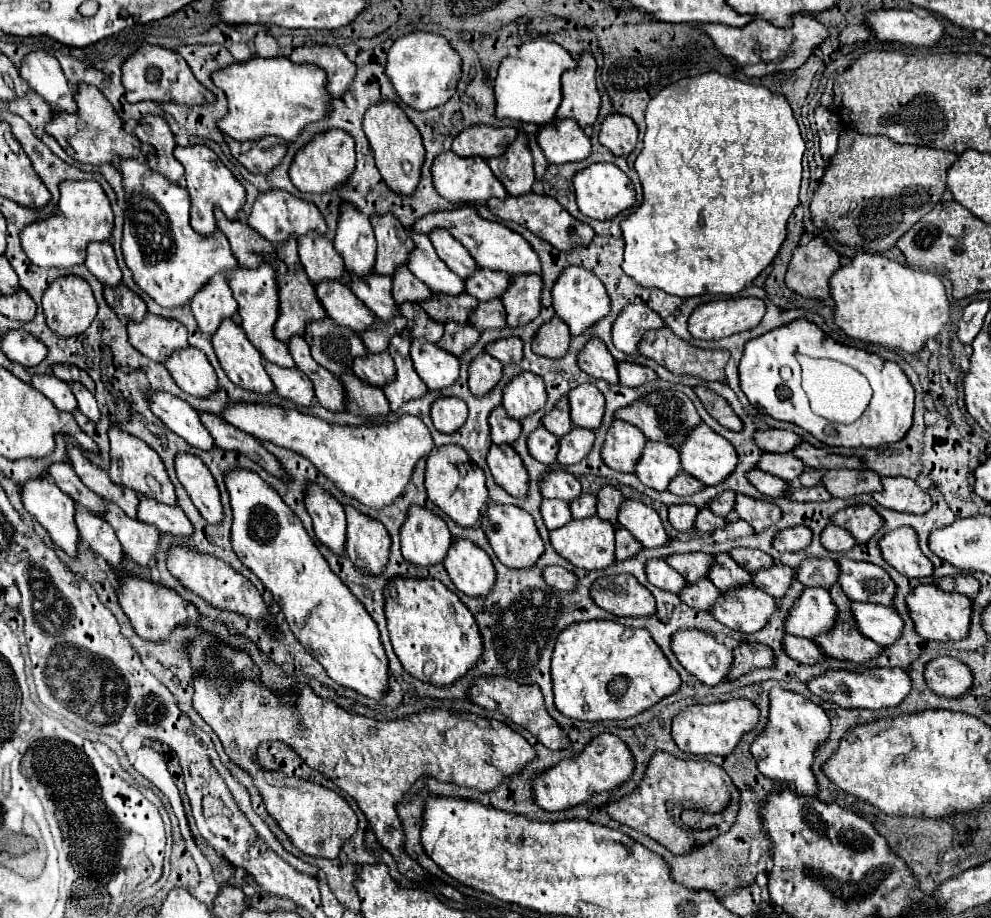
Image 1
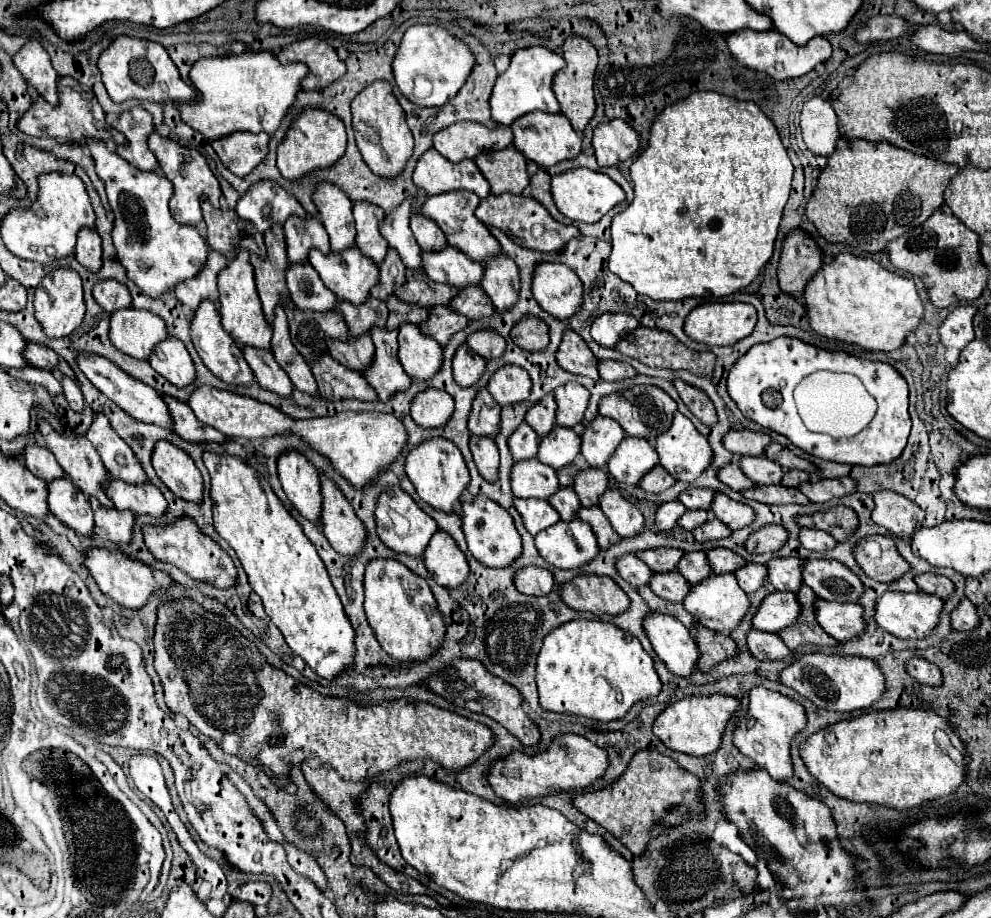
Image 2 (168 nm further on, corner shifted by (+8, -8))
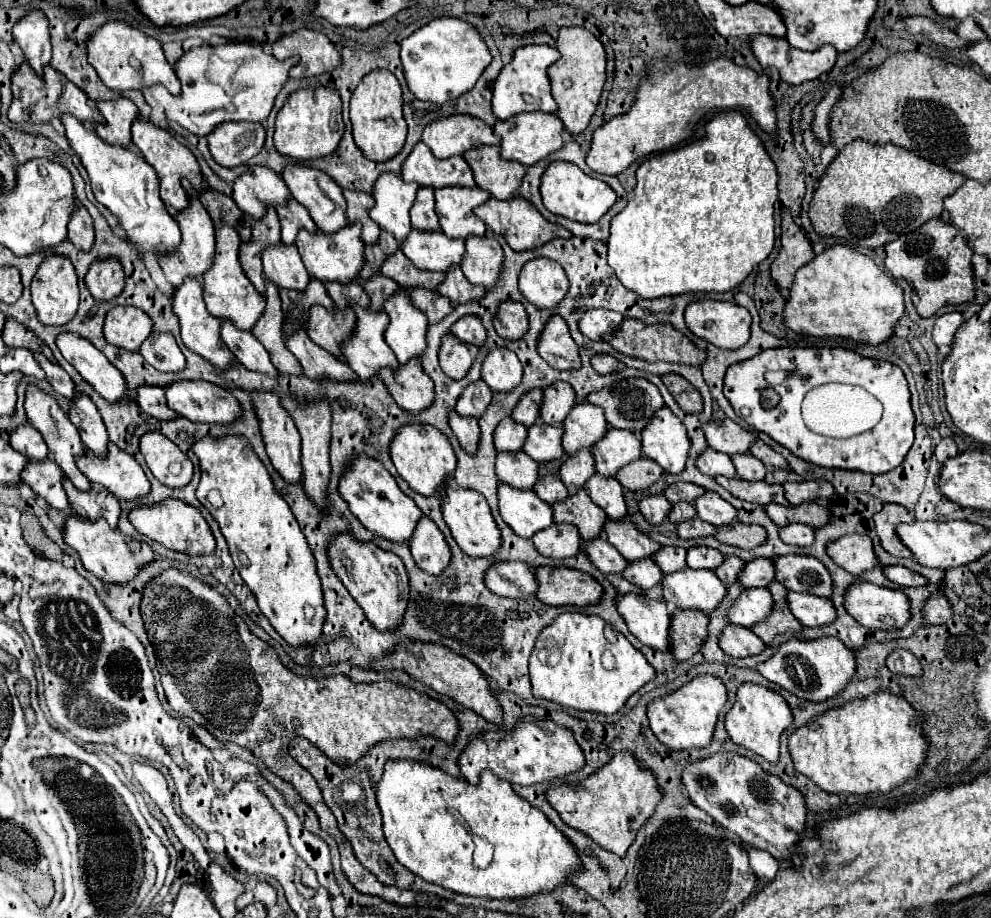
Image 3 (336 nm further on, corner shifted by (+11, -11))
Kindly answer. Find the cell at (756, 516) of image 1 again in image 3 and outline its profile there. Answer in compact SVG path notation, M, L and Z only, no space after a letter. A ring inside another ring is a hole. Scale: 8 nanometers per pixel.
M706 491L704 495L700 495L696 501L694 501L694 509L696 509L696 517L702 519L702 521L708 521L712 523L714 527L720 527L720 525L728 525L736 519L736 509L724 501L718 493L714 491Z

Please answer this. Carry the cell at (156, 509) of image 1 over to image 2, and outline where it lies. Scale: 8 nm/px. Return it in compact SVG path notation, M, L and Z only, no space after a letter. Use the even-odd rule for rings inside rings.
M111 478L111 500L117 510L131 510L133 514L161 518L167 512L165 496L151 482L147 486L127 486L127 482Z

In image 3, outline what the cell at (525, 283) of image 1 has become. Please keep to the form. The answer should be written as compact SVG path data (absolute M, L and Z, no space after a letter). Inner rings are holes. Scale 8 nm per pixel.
M466 237L466 253L460 267L470 283L490 289L500 273L500 261L504 261L504 253L494 237Z

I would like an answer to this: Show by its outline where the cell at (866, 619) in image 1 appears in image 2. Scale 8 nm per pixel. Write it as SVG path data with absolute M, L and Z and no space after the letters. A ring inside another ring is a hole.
M819 600L817 620L823 626L823 630L839 642L859 638L867 630L861 604L847 604L847 602L839 604L839 602Z

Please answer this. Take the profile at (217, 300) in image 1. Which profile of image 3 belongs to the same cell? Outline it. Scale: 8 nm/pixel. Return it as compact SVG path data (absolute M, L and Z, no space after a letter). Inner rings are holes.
M190 197L190 205L184 209L184 211L176 211L174 213L174 219L180 227L180 233L182 233L182 241L180 245L176 247L174 253L168 253L168 255L158 255L158 263L166 275L166 279L178 287L180 281L184 281L184 277L192 275L192 277L200 277L206 273L206 269L210 267L212 263L212 257L214 257L214 247L216 247L216 241L214 241L214 223L208 215L208 211L204 209L204 205L200 203L198 197Z

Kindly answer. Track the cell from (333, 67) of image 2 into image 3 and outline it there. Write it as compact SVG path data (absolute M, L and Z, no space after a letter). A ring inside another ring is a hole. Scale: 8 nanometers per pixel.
M298 29L292 35L284 35L272 47L272 55L280 61L290 55L300 55L300 65L304 67L304 73L300 73L302 77L330 73L340 65L340 53L330 39L312 29Z

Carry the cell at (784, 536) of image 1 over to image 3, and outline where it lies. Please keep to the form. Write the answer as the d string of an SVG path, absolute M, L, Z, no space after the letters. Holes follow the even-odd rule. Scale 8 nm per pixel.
M732 521L728 525L718 527L714 537L722 543L728 543L728 545L734 545L740 549L754 549L756 545L764 543L766 533L760 525L746 525L740 521Z

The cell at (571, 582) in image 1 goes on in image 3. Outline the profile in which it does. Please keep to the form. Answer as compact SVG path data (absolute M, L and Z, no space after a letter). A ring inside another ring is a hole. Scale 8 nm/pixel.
M520 561L492 563L484 573L484 583L492 593L512 599L526 599L536 591L534 571Z

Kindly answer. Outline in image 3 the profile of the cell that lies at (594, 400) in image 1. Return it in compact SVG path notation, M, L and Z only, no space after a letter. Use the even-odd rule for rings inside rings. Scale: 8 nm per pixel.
M560 381L548 385L542 393L544 397L540 405L540 419L550 425L560 425L568 415L568 411L576 405L574 389L568 383Z

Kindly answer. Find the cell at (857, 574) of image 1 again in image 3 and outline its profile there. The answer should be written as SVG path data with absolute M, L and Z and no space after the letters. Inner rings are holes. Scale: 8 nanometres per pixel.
M780 555L772 559L776 581L790 591L812 593L818 597L832 595L832 579L828 569L810 555Z

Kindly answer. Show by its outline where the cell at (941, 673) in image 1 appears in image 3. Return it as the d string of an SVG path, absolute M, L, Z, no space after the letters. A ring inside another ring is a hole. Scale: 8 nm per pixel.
M898 649L898 651L892 651L888 657L886 657L886 667L892 671L892 673L898 673L898 675L908 675L908 677L916 677L922 669L916 661L916 657L906 651L906 649Z

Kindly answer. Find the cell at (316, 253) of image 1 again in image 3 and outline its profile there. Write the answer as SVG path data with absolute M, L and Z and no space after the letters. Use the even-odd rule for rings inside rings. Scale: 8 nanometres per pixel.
M290 199L288 205L276 205L276 211L282 225L282 243L292 245L300 229L316 231L316 223L312 221L308 209L304 209L296 199Z

